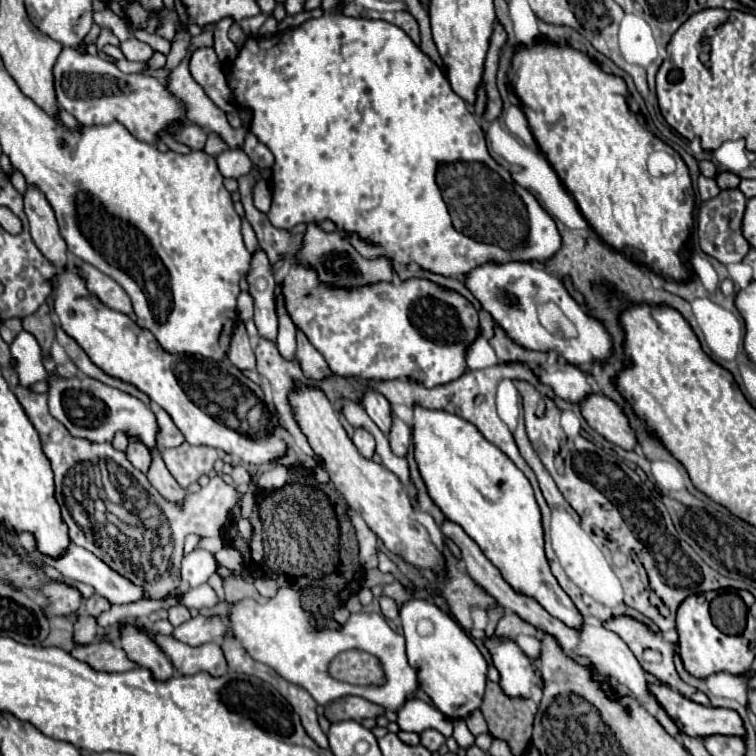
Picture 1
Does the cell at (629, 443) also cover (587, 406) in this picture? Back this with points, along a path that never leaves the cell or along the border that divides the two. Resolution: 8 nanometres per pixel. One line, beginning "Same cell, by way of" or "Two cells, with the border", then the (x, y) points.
Same cell, by way of (609, 421)

